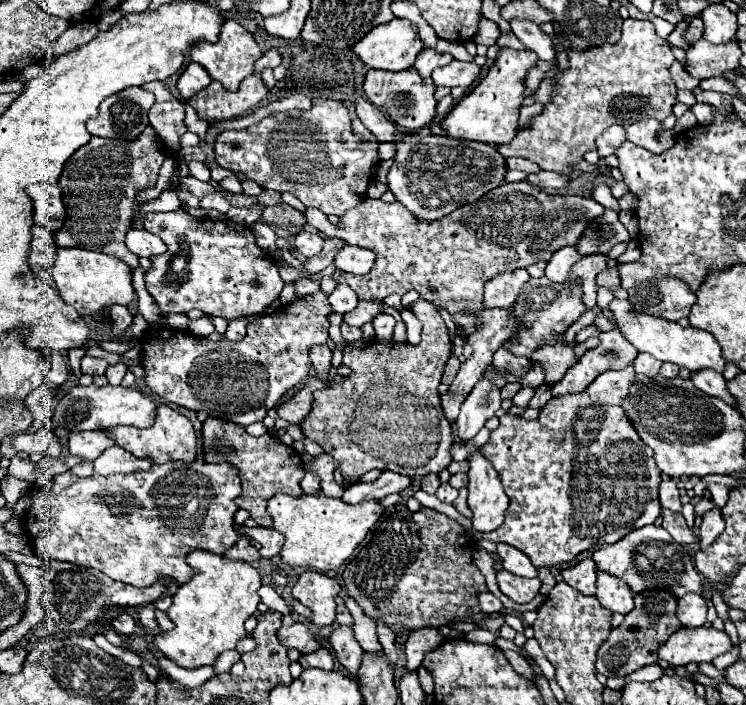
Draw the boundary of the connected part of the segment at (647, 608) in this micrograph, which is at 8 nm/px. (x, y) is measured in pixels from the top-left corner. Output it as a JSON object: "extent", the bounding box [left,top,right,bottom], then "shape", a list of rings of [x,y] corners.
{"extent":[596,590,680,676],"shape":[[[644,590],[634,596],[634,610],[626,614],[626,620],[610,632],[602,648],[598,650],[596,670],[604,676],[626,676],[636,672],[642,666],[658,662],[658,648],[668,640],[676,630],[680,630],[680,622],[676,620],[676,604],[678,598],[668,590]]]}

